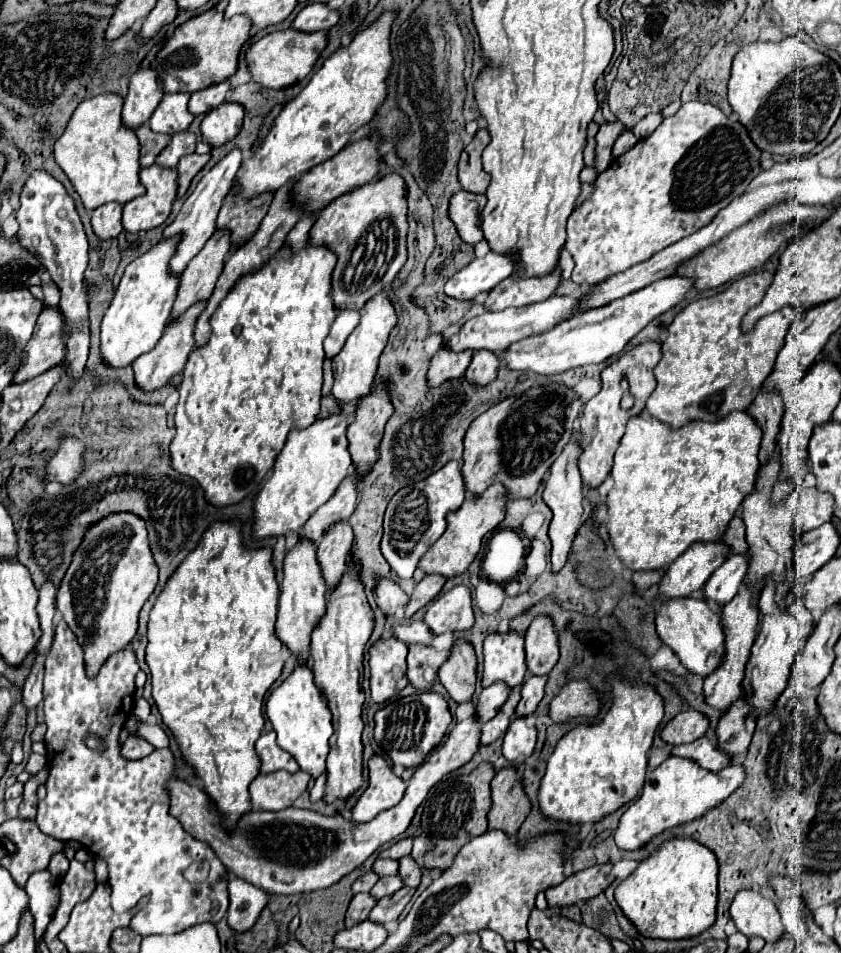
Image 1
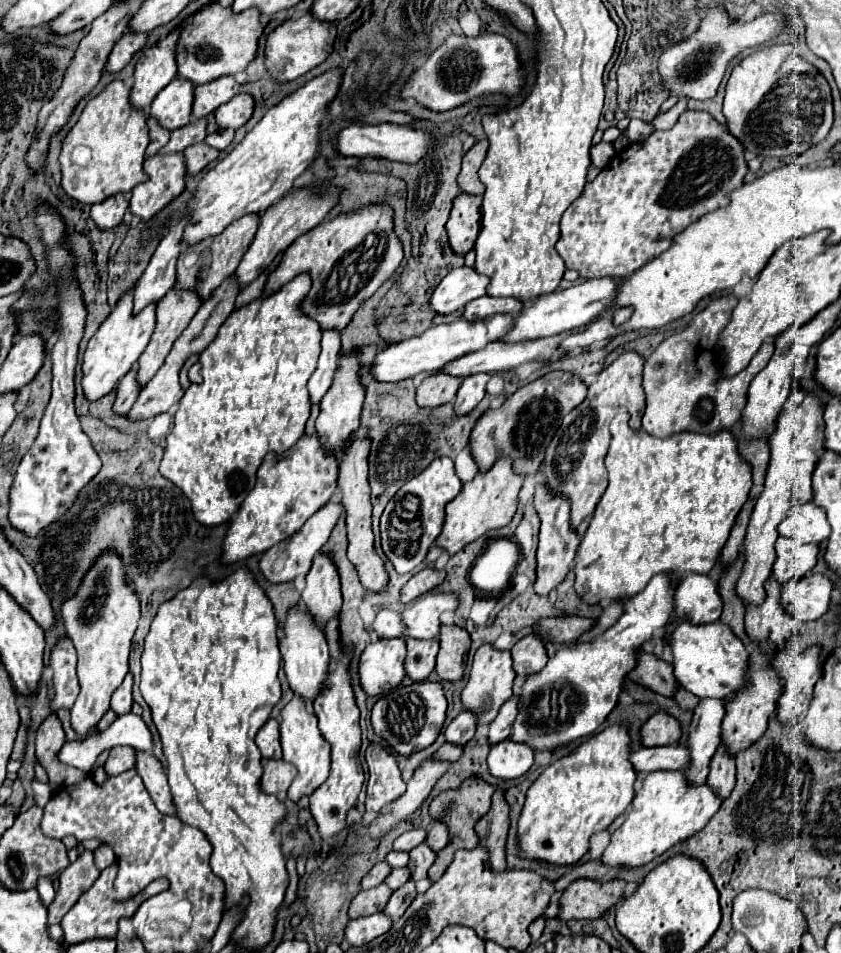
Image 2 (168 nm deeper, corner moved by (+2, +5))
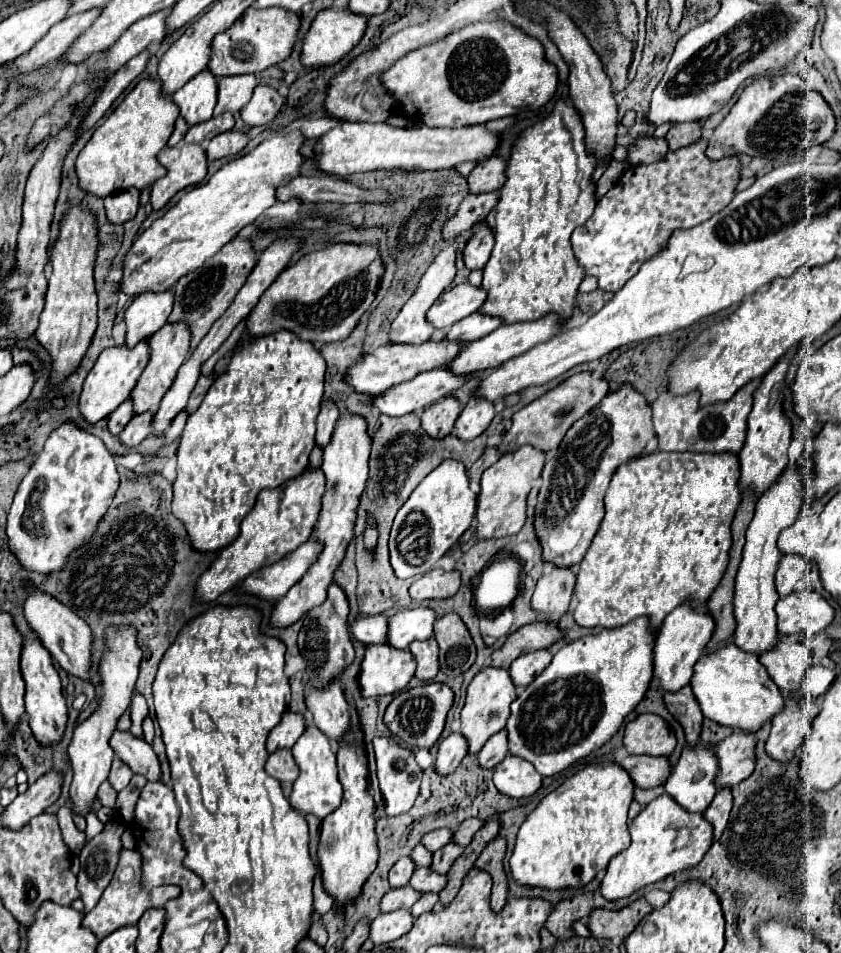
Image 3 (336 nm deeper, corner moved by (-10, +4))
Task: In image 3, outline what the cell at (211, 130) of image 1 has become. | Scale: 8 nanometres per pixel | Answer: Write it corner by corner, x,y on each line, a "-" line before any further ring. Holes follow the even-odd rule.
257,86
249,104
241,110
241,118
247,126
263,126
275,118
285,104
285,98
271,86

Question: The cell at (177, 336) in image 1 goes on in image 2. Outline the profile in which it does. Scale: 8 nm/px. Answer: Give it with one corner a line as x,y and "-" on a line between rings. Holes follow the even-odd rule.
129,371
121,381
119,381
119,387
117,387
117,395
115,395
115,403
113,403
113,413
115,415
125,415
131,405
135,403
137,395
139,395
139,385
135,381
135,371

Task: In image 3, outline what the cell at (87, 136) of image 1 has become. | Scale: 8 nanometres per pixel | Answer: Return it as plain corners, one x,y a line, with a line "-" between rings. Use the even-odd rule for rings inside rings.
139,80
103,124
95,128
91,140
79,152
75,170
81,190
107,198
125,188
149,188
153,182
163,178
167,170
159,164
157,154
165,148
177,116
179,108
171,98
161,96
161,84
157,80

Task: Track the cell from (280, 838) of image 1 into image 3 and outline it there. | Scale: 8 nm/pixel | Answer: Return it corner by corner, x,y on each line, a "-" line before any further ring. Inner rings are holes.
115,730
113,738
111,738
111,746
113,746
115,754
135,774
145,776
149,782
161,782
161,766
159,766
157,754
145,740
135,738
133,734
129,736
129,732

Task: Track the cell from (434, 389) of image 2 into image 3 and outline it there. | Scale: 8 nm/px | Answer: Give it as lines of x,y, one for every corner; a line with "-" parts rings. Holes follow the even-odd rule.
445,396
423,410
421,426
429,436
441,438
441,436
447,436
449,432
453,432
453,426
455,426
455,420
459,418
459,414
461,414
459,400
453,396

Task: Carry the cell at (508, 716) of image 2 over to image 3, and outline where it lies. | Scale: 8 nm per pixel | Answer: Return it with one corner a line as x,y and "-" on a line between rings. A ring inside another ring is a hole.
503,728
501,732
493,734
485,746
479,752
479,764
483,768
493,768
497,766
505,756
509,754
509,738
507,738
507,728

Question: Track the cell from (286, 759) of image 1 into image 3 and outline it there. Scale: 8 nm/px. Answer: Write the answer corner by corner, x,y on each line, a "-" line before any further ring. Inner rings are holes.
285,712
283,720
269,732
267,738
267,752
273,754
281,748
291,748
297,738
301,736
301,732
305,730
305,718
303,714
295,714
295,712

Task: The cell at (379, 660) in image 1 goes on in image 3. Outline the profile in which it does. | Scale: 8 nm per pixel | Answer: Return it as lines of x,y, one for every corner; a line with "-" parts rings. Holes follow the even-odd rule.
389,644
367,646
361,662
359,686
365,698
379,698
403,690
415,674
415,656

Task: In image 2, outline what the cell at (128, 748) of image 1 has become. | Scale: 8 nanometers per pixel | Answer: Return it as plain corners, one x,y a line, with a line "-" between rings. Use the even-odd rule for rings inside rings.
113,747
109,751
109,759
105,761
105,773
109,777
119,775
135,767
135,749
133,747

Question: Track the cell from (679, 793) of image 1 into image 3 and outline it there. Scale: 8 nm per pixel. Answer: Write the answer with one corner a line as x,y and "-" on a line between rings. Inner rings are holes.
661,794
655,800
651,800
647,804
647,808
641,810
639,816
633,820
633,824
629,826
629,834
631,834
629,848
625,848
623,852
613,856
613,860
607,866
607,874
601,882
601,894
607,900
625,898
625,896
637,892
639,888
653,884
657,880
663,880
665,876
669,876
677,870
695,866
703,858
703,854
709,850
709,846
713,844
713,824
709,824
701,812
697,812
697,814
687,812
669,794
-
681,826
691,828
691,842
685,848
675,850
673,840

